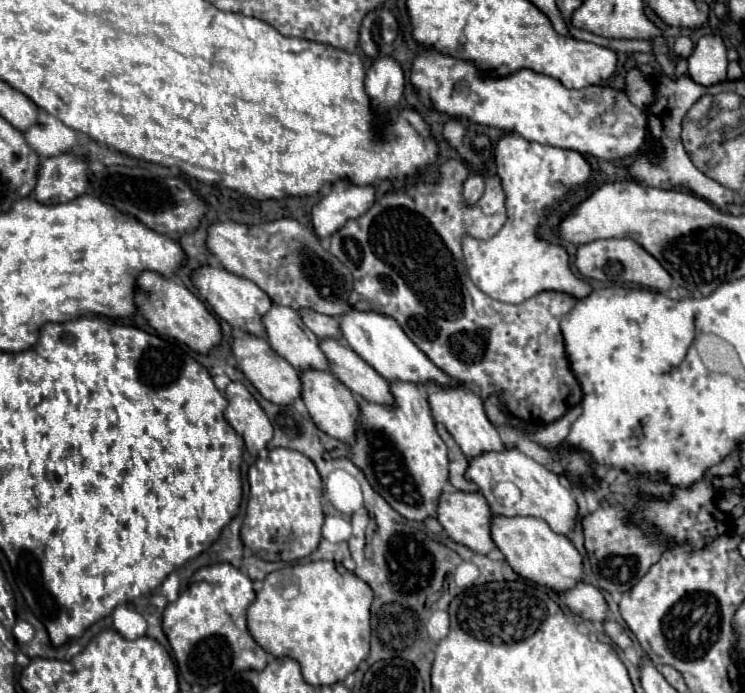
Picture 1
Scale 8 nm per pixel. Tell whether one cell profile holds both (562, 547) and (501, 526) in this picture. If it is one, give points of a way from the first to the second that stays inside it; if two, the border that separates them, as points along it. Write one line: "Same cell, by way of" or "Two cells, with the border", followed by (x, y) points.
Same cell, by way of (558, 539), (541, 529)

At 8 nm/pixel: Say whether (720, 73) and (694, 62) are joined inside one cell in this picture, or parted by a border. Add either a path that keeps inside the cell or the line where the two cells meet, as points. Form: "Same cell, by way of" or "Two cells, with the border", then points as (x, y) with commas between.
Same cell, by way of (707, 65)

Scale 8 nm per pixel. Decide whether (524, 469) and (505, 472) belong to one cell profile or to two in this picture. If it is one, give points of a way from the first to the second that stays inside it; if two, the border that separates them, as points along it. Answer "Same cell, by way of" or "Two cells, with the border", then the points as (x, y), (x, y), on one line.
Same cell, by way of (508, 464)

